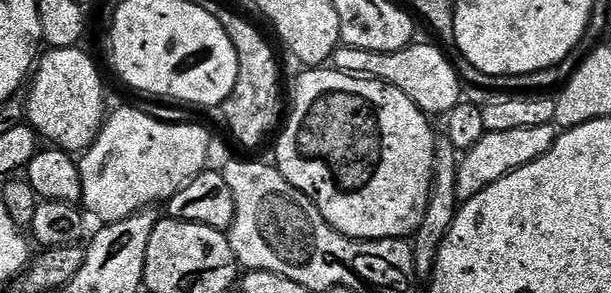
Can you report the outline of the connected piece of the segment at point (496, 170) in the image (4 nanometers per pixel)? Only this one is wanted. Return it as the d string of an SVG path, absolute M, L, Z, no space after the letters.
M555 125L538 128L513 128L510 132L486 132L474 148L463 151L456 168L457 199L467 200L478 196L490 184L502 180L510 172L546 156L552 145L556 143L558 130Z

